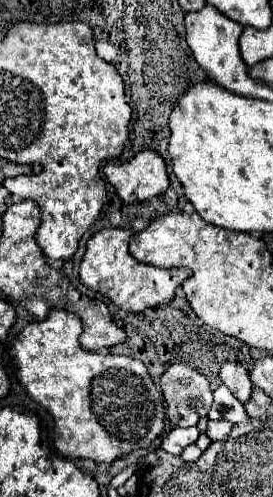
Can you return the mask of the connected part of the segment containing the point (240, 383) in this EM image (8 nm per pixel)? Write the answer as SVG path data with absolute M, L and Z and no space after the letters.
M223 363L219 369L219 377L231 389L231 393L241 399L241 403L247 403L253 383L249 379L249 371L241 363Z

